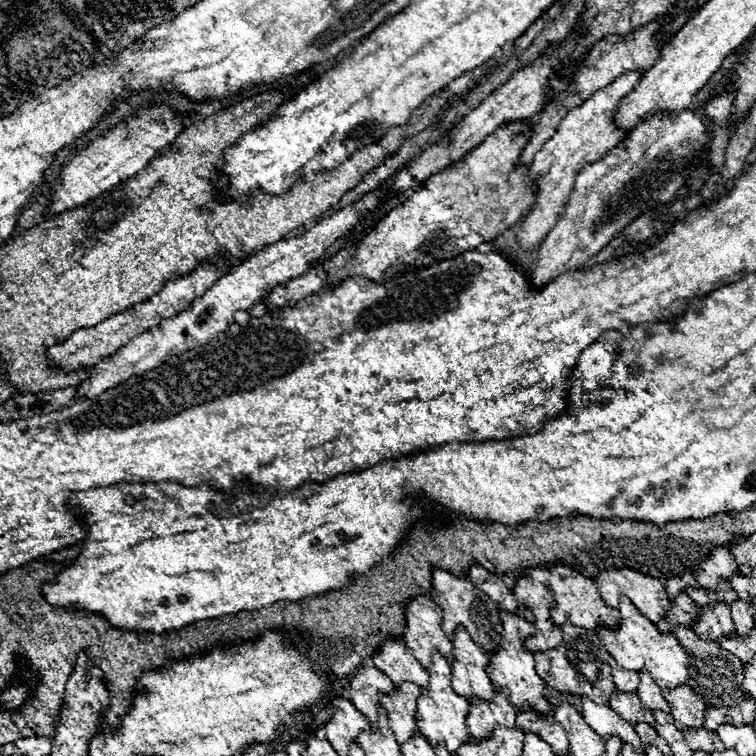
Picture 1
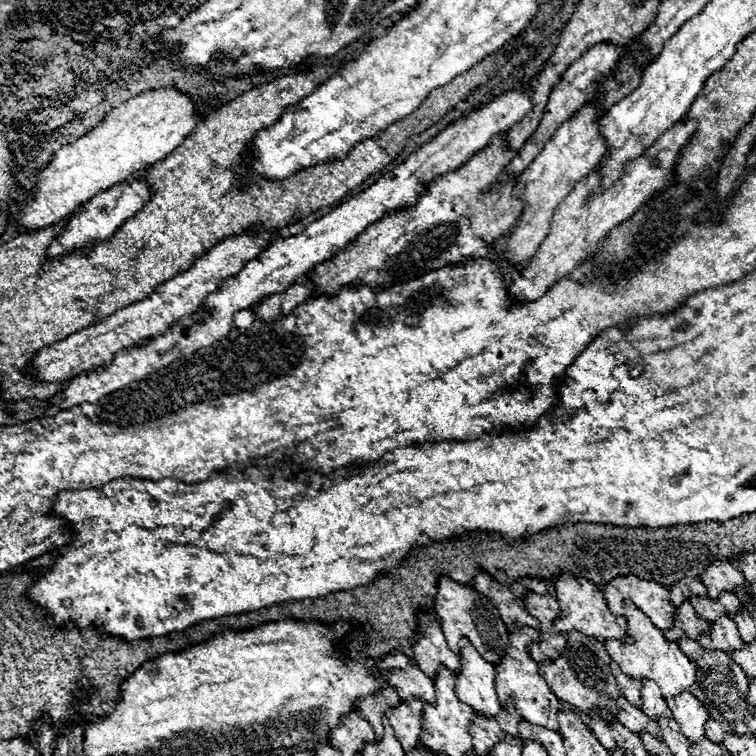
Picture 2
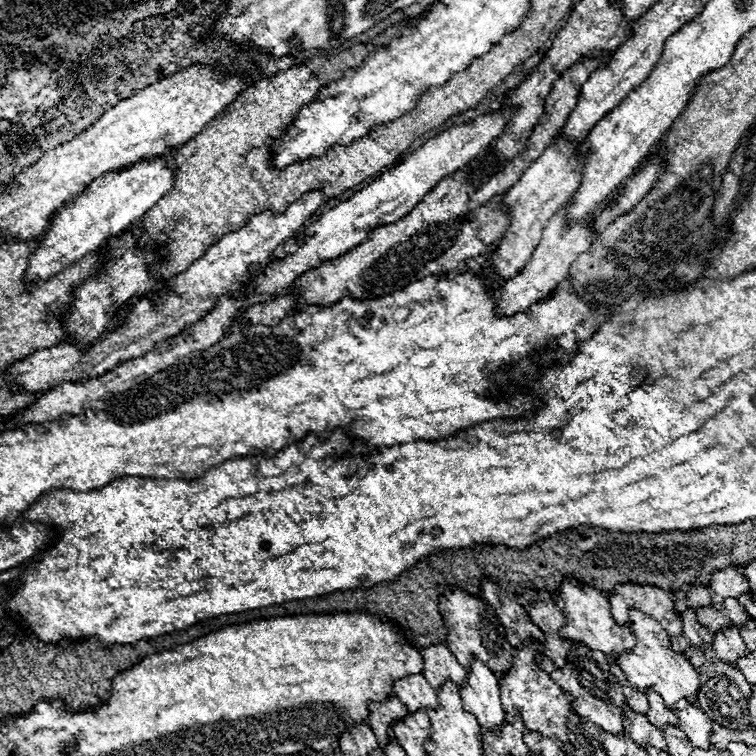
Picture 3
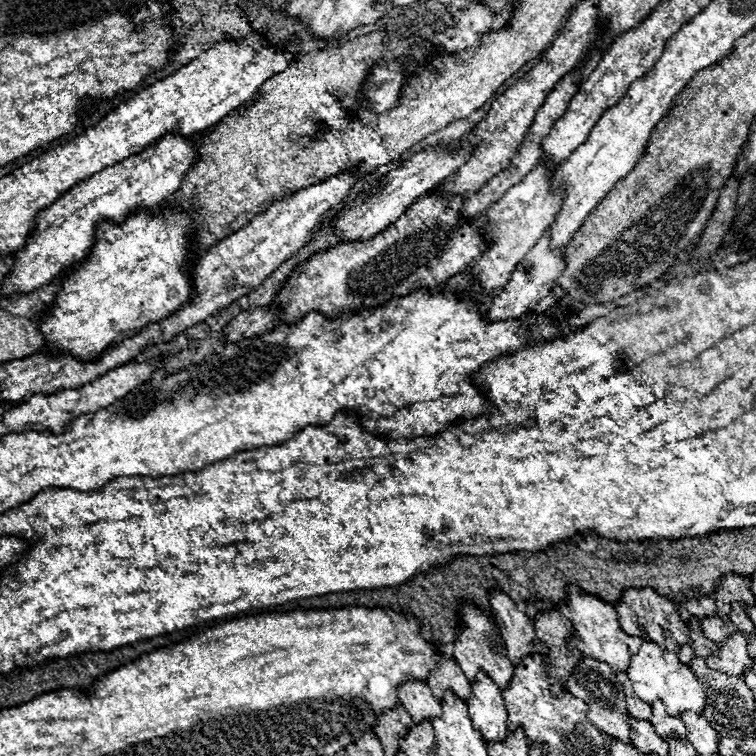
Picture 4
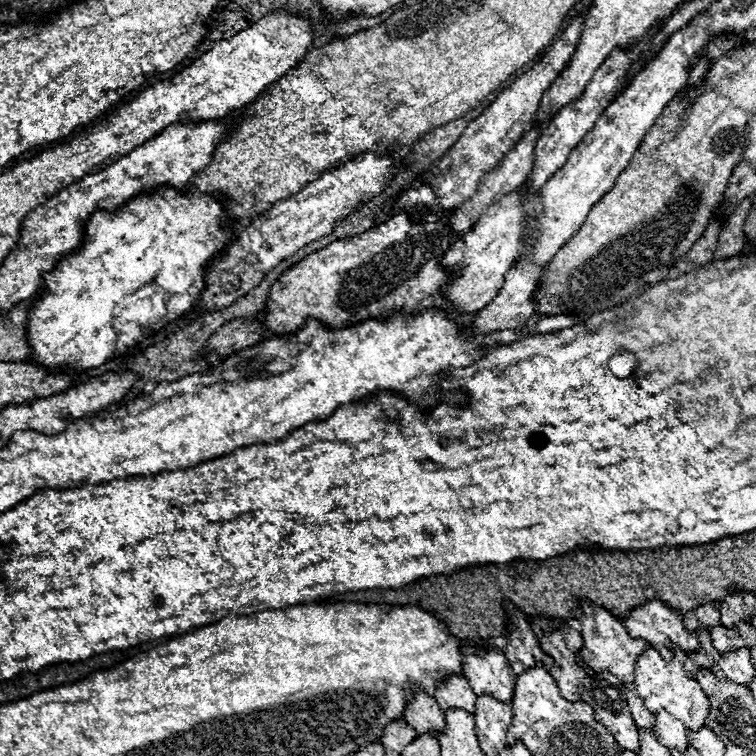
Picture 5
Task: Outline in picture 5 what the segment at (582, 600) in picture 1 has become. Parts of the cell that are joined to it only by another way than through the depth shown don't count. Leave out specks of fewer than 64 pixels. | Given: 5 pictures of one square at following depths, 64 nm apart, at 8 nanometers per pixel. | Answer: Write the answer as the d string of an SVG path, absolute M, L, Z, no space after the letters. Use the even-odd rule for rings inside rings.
M582 604L582 610L584 610L584 614L580 618L580 628L582 628L582 638L584 638L584 650L580 652L582 666L592 668L598 674L610 672L620 682L634 684L636 660L644 652L644 648L648 648L650 644L646 640L634 640L632 636L628 636L624 624L616 616L606 612L604 608L598 608L598 606L592 606L592 604L588 604L588 606Z

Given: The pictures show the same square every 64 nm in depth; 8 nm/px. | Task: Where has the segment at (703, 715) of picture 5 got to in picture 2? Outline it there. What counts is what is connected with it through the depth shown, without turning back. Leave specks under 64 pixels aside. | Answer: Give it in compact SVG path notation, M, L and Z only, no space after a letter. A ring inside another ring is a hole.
M626 600L626 620L628 620L628 632L634 638L634 644L620 644L620 642L606 642L606 652L610 658L620 666L620 670L630 676L632 680L652 680L660 686L662 698L678 698L682 692L686 692L696 682L696 668L688 660L688 656L678 648L678 644L668 642L660 628L652 624L652 620L638 610L630 600Z

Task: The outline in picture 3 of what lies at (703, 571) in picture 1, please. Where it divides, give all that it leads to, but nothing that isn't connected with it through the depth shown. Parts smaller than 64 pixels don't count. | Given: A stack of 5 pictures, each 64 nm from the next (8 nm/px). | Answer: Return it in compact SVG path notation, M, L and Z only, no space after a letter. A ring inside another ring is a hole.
M724 568L714 572L710 590L712 590L714 608L724 608L726 598L738 598L742 594L750 594L748 580L736 568Z

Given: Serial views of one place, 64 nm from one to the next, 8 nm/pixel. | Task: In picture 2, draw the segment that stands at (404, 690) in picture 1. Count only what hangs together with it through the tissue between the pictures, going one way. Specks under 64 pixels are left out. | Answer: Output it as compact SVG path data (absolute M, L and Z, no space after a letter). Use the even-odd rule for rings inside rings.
M412 700L412 702L402 702L400 708L394 708L394 712L390 712L388 720L404 748L404 752L412 752L416 750L416 746L420 744L420 734L422 734L422 708L424 704L420 700Z

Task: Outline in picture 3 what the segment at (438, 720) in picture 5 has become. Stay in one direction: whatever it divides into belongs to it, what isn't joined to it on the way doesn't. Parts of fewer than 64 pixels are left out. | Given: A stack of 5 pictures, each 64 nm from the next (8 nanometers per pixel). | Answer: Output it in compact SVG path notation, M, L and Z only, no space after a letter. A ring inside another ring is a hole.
M414 674L408 678L396 680L394 696L410 710L410 714L416 714L418 710L436 710L438 708L438 696L422 674Z

